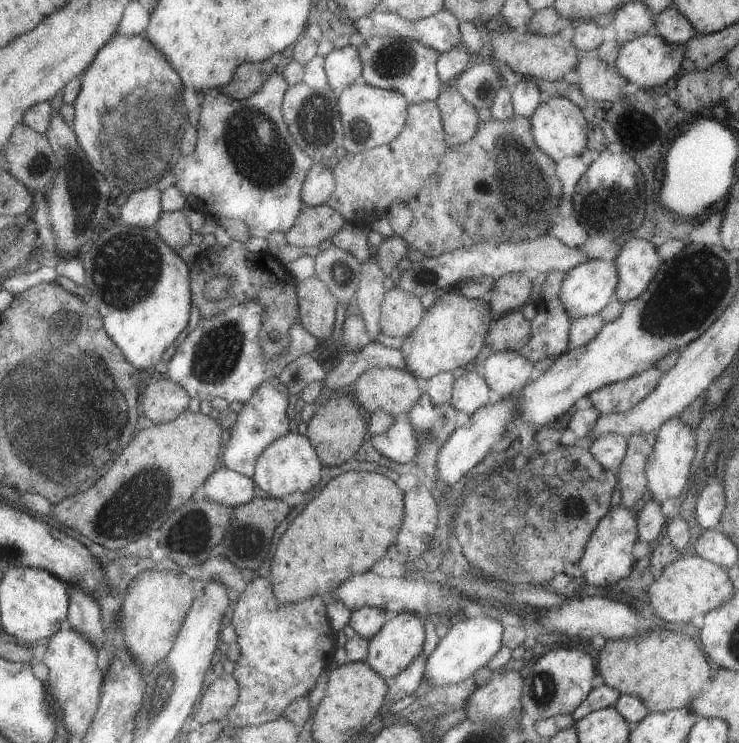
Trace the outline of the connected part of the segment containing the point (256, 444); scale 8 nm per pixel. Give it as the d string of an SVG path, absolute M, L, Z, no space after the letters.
M279 377L268 379L262 383L253 395L243 404L237 414L237 423L232 427L231 435L221 454L222 465L248 478L253 475L258 457L275 440L289 433L286 408L290 404L288 388L280 382Z

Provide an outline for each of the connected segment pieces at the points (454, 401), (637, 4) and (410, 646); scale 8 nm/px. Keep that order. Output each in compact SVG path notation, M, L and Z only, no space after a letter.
M466 372L455 380L449 404L457 411L471 415L488 404L490 389L481 372Z
M642 1L627 2L618 7L613 14L615 38L621 43L630 42L638 35L645 35L655 23L653 12Z
M398 613L386 621L386 624L370 640L367 641L365 638L356 635L345 643L344 648L350 663L365 661L374 672L390 682L422 655L424 639L424 623L420 621L420 618L412 613Z

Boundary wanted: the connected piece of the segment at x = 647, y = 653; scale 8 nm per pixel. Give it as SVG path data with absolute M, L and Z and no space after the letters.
M656 630L638 638L607 639L599 650L597 673L602 675L606 685L618 690L621 695L637 696L643 700L650 713L663 713L682 707L690 707L691 700L709 687L712 668L702 650L698 648L693 635L674 638L678 632Z

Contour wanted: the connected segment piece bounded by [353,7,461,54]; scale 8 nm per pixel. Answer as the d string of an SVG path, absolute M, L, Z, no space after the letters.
M380 7L372 12L361 16L353 22L354 28L365 40L372 37L392 37L395 39L410 39L421 42L424 46L437 50L440 54L446 52L450 47L461 42L459 20L454 18L446 9L439 10L436 14L423 19L406 20L399 14L382 10Z

